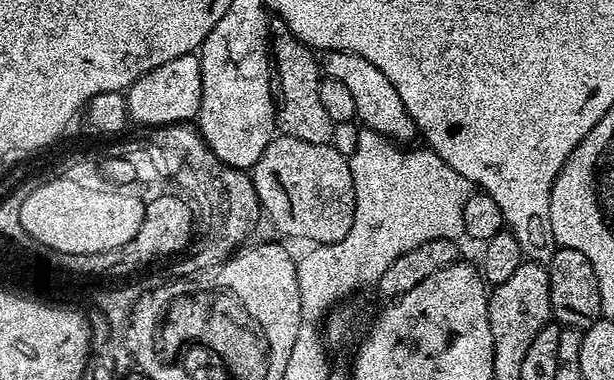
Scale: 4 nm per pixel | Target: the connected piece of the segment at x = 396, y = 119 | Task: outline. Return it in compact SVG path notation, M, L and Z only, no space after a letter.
M331 52L324 57L323 72L325 76L335 78L347 86L347 90L355 98L357 120L364 127L375 130L380 136L390 142L418 139L417 123L407 114L403 106L403 98L399 98L399 90L387 82L383 70L375 70L367 58L359 58L359 54L350 52Z

